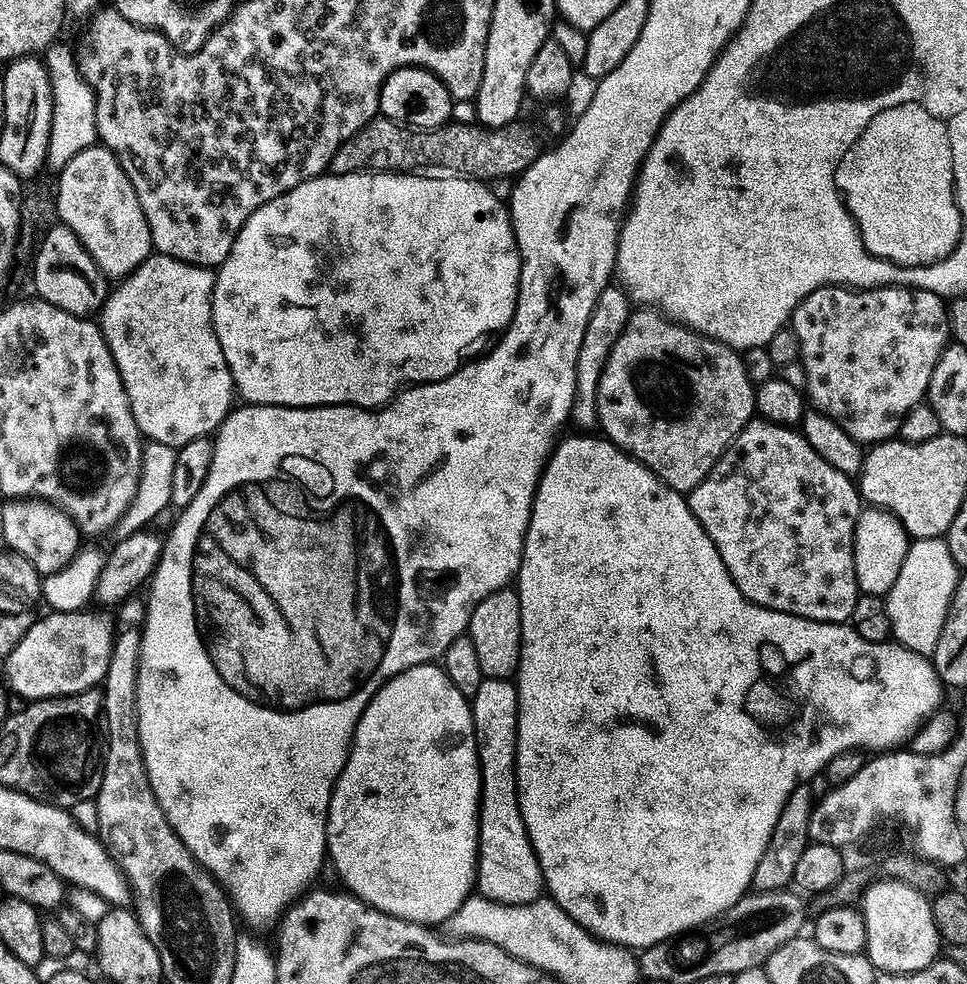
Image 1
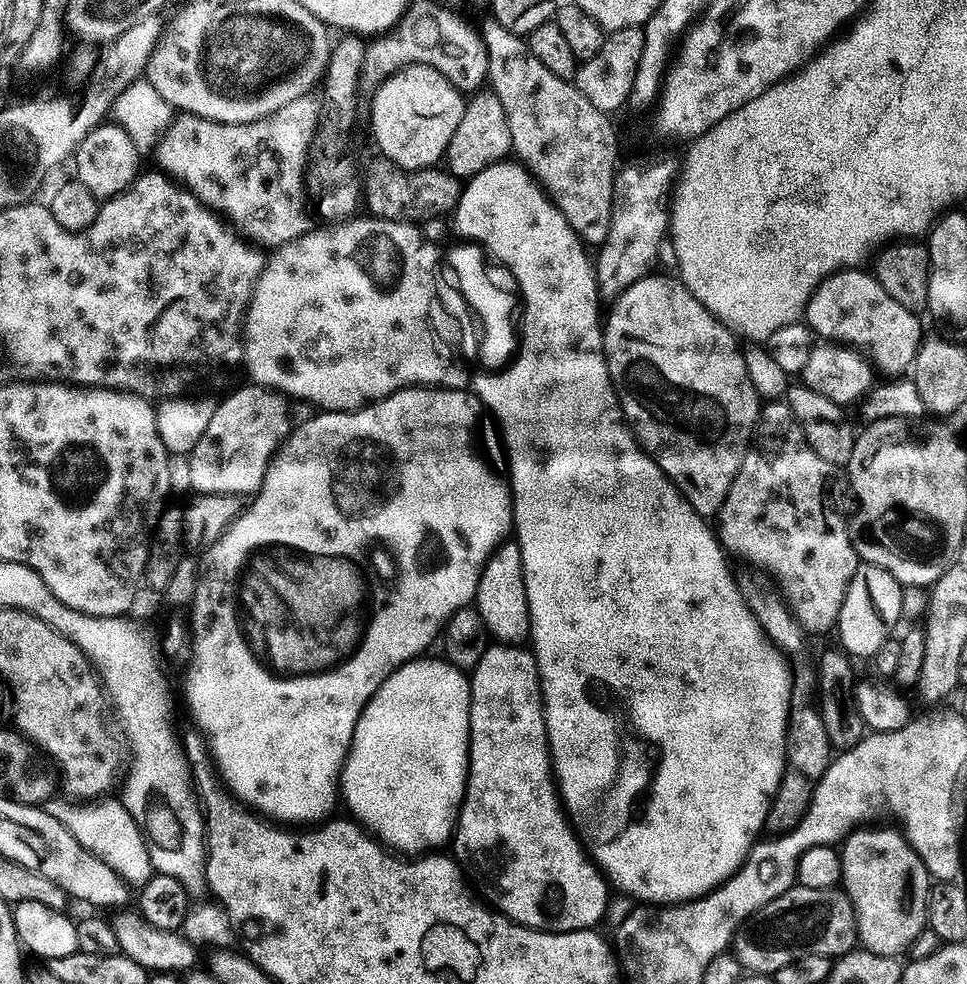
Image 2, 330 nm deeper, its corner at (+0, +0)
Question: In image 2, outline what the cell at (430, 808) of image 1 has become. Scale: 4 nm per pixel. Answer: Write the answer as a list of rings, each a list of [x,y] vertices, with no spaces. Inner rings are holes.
[[[417,658],[409,660],[400,668],[395,668],[378,686],[378,690],[368,700],[368,705],[362,710],[358,722],[354,726],[352,744],[348,748],[348,757],[344,759],[344,771],[340,773],[338,781],[342,800],[348,803],[348,808],[353,812],[355,823],[363,826],[381,845],[400,852],[412,852],[408,854],[428,854],[433,850],[440,850],[448,839],[453,839],[458,828],[458,817],[460,806],[464,802],[464,790],[468,787],[468,727],[470,726],[470,706],[472,705],[472,686],[469,677],[459,668],[449,664],[447,659],[424,660],[428,658]]]

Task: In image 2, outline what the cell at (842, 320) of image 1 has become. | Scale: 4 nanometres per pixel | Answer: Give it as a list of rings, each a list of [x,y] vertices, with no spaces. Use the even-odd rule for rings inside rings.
[[[841,270],[833,276],[826,276],[816,287],[816,293],[809,298],[808,305],[804,307],[803,319],[817,337],[859,350],[867,357],[877,373],[885,372],[888,375],[885,377],[888,378],[903,377],[911,369],[916,352],[922,343],[919,320],[921,317],[896,302],[883,289],[875,275],[868,273],[867,276],[866,273],[860,271],[864,270]]]

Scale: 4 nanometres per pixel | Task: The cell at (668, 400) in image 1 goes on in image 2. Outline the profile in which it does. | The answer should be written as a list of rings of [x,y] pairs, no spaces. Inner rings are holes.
[[[649,274],[634,282],[629,288],[621,293],[616,301],[611,305],[612,317],[605,319],[602,324],[602,335],[604,338],[604,360],[608,363],[608,373],[612,379],[612,385],[616,387],[616,396],[620,399],[620,411],[632,433],[636,438],[636,443],[648,453],[656,465],[667,474],[669,480],[676,485],[681,496],[688,501],[688,505],[695,510],[699,516],[712,518],[717,515],[738,474],[738,470],[744,461],[744,454],[750,447],[756,430],[756,421],[760,419],[762,401],[756,395],[754,386],[750,382],[750,374],[746,374],[746,362],[744,352],[739,348],[737,337],[725,326],[694,294],[684,285],[684,281],[679,278],[671,280],[668,276],[655,276]]]

